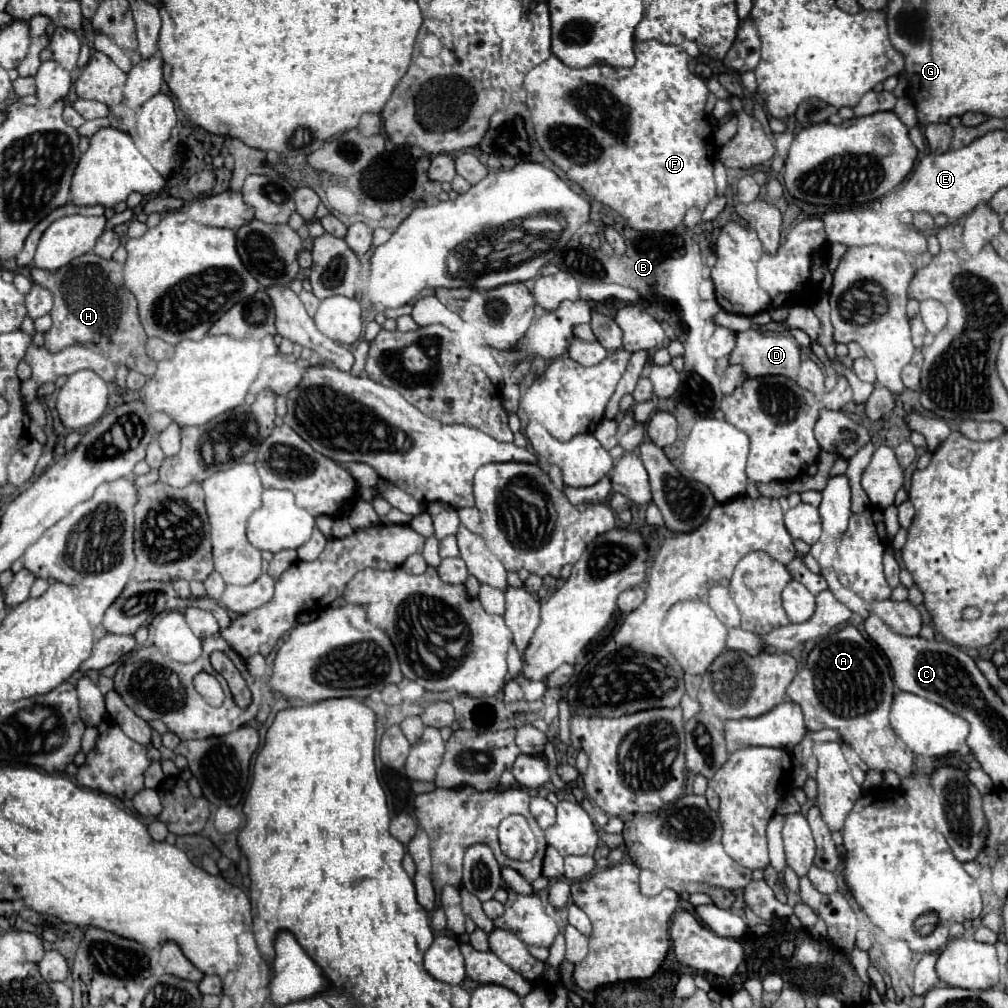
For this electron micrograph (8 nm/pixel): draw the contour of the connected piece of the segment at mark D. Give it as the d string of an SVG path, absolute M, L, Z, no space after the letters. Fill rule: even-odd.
M744 330L736 334L736 346L730 352L728 358L730 364L740 364L746 372L748 378L758 378L758 376L786 376L786 378L796 378L798 368L800 368L800 348L796 340L788 334L760 334L754 330Z

